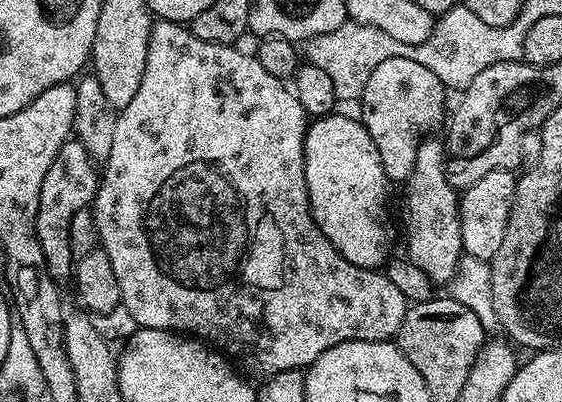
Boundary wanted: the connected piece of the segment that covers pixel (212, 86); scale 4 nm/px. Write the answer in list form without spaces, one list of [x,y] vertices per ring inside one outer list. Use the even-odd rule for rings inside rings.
[[[158,20],[151,25],[144,77],[140,79],[136,96],[132,96],[130,103],[118,111],[112,152],[108,152],[101,167],[98,195],[94,197],[92,209],[100,249],[106,253],[108,260],[112,260],[116,280],[120,280],[121,306],[132,314],[138,328],[185,332],[207,344],[213,344],[247,375],[255,374],[258,380],[265,380],[276,372],[308,368],[321,354],[328,352],[328,348],[341,342],[385,342],[393,339],[404,320],[408,303],[400,288],[396,288],[396,284],[392,284],[384,272],[360,268],[344,260],[344,256],[332,248],[324,232],[320,232],[310,211],[304,164],[308,116],[293,89],[283,79],[270,75],[253,53],[245,54],[238,49],[242,48],[200,40],[193,29],[177,22]]]

